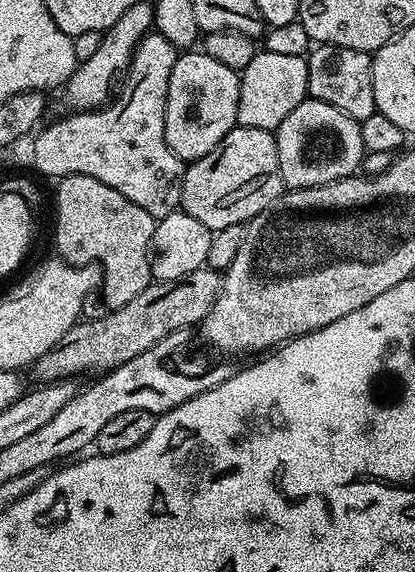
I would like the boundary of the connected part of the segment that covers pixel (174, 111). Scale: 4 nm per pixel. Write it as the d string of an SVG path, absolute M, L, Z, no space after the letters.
M183 51L173 63L173 75L169 75L169 91L165 107L165 139L167 145L185 163L196 161L201 155L213 151L223 136L235 128L239 120L239 78L234 69L225 67L225 63L217 63L217 59L209 59L202 51Z

